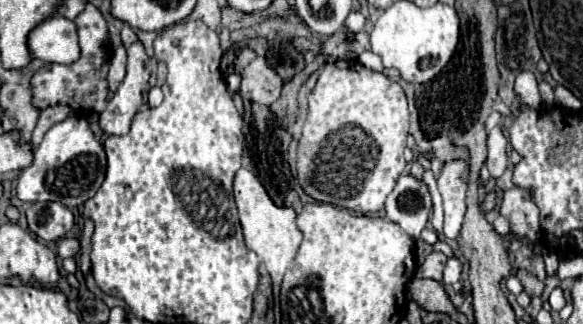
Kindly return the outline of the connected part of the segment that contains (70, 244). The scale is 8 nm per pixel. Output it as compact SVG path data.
M64 238L58 246L58 256L60 258L70 258L70 256L76 256L80 250L80 242L76 238Z

